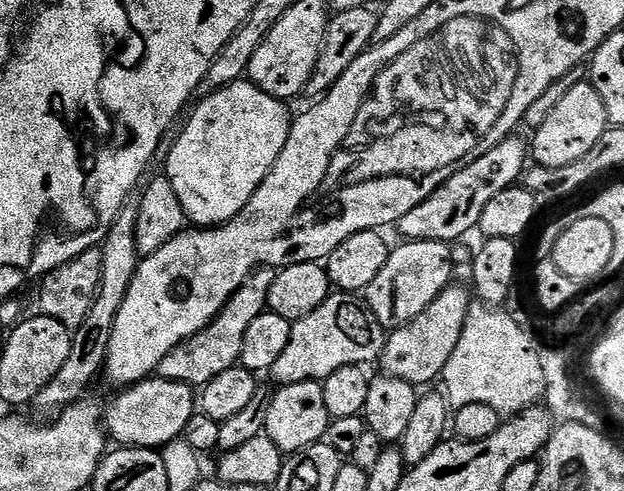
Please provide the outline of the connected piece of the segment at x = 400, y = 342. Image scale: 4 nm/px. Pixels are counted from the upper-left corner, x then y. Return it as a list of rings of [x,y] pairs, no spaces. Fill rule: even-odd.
[[[450,284],[422,312],[422,316],[414,316],[405,326],[397,326],[387,335],[384,350],[380,353],[378,366],[389,378],[406,380],[417,388],[424,388],[427,382],[441,377],[446,368],[446,360],[450,360],[458,339],[462,336],[462,328],[466,324],[466,316],[470,312],[474,298],[469,287]]]

